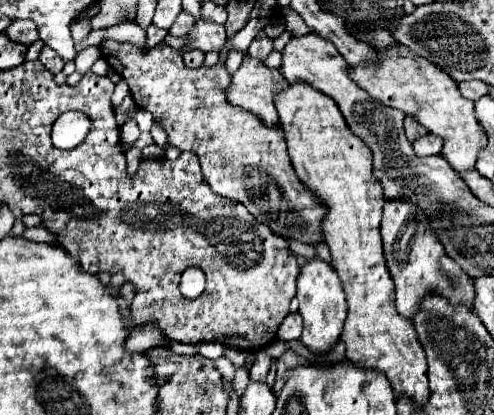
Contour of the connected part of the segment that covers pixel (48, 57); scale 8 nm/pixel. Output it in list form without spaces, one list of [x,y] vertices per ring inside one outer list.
[[[44,46],[44,48],[42,48],[39,60],[47,70],[52,72],[53,75],[58,74],[65,65],[64,62],[62,62],[62,58],[58,58],[57,52],[50,50],[50,46]]]

